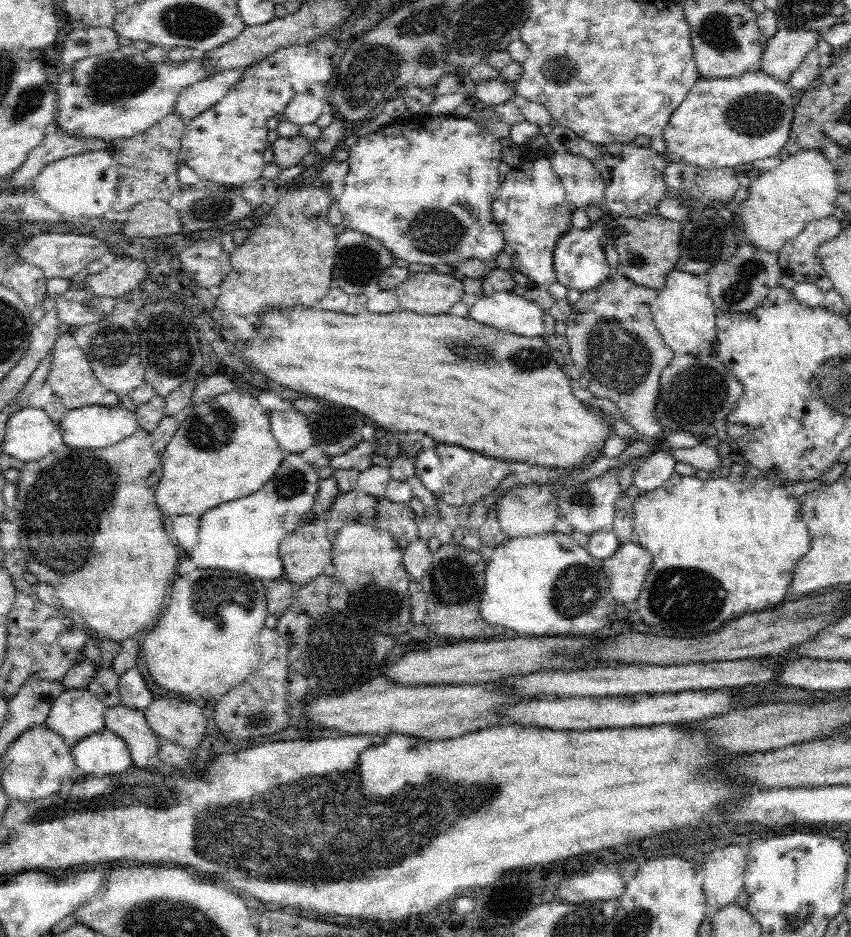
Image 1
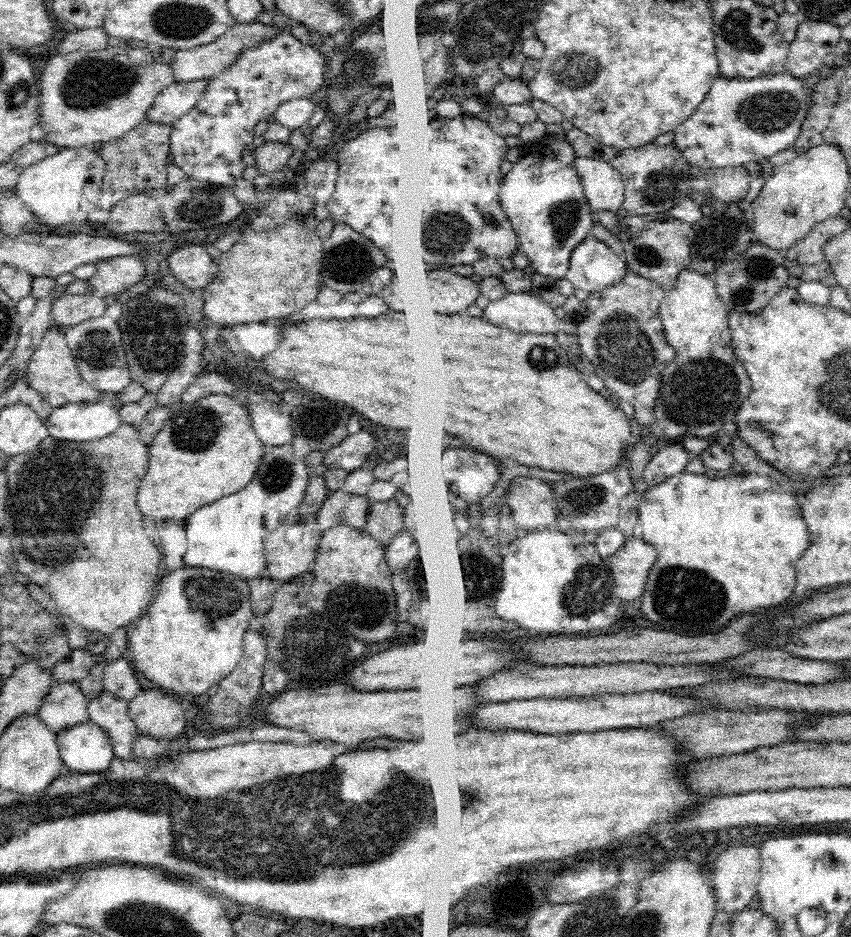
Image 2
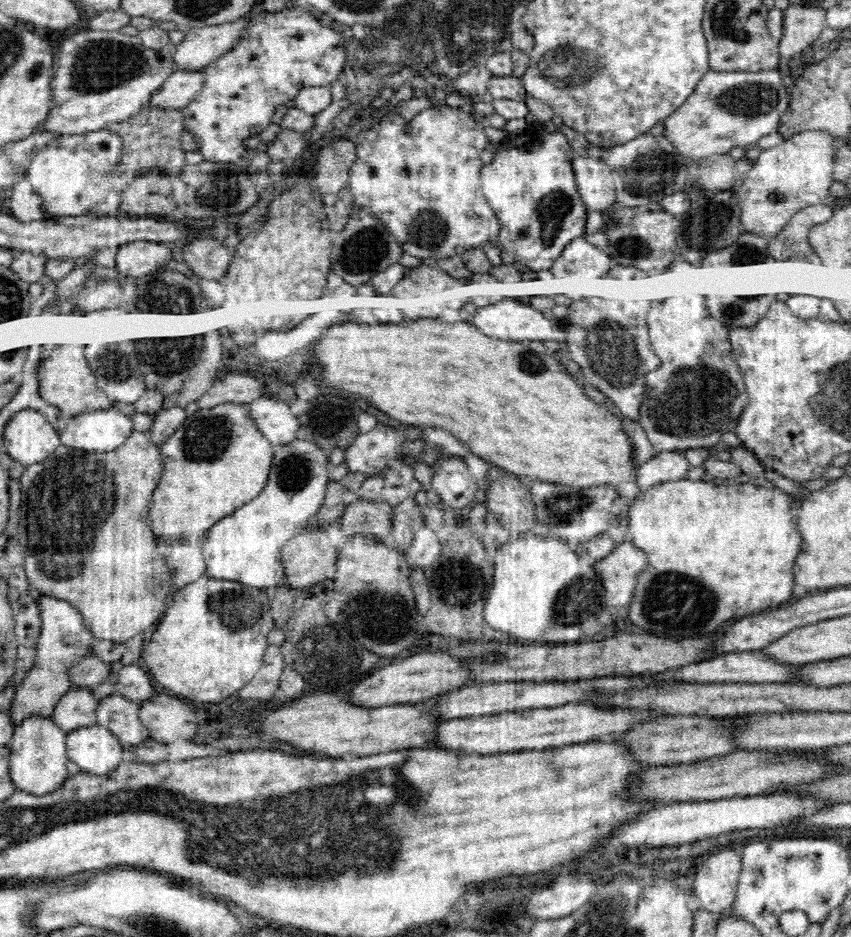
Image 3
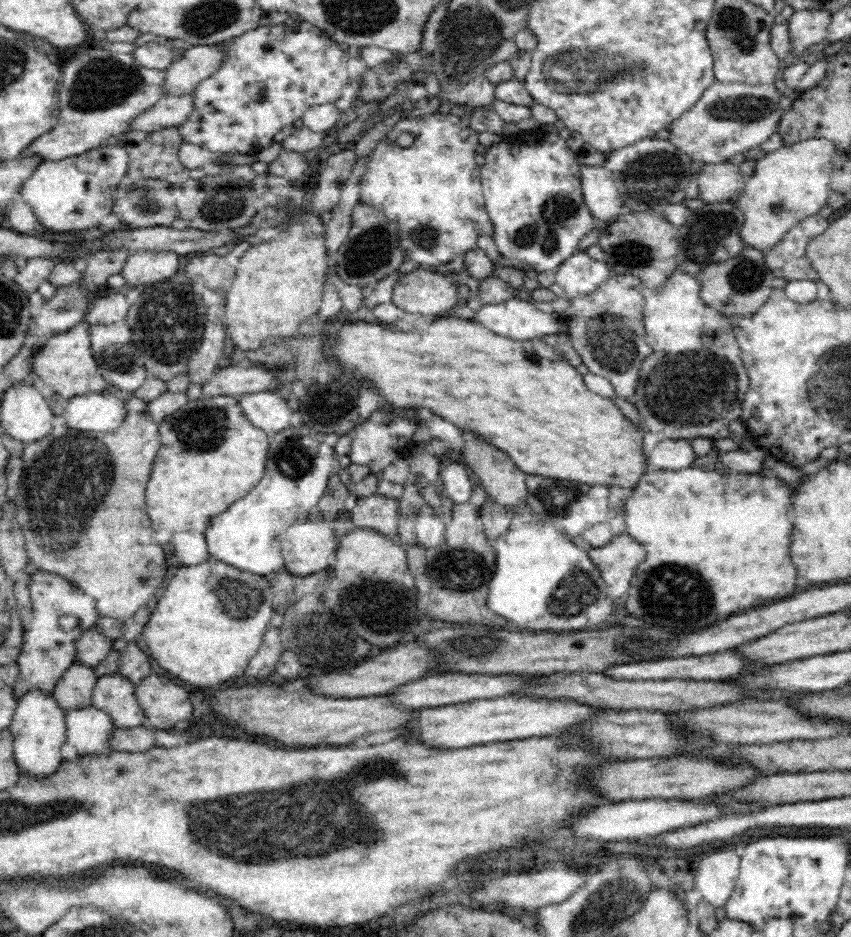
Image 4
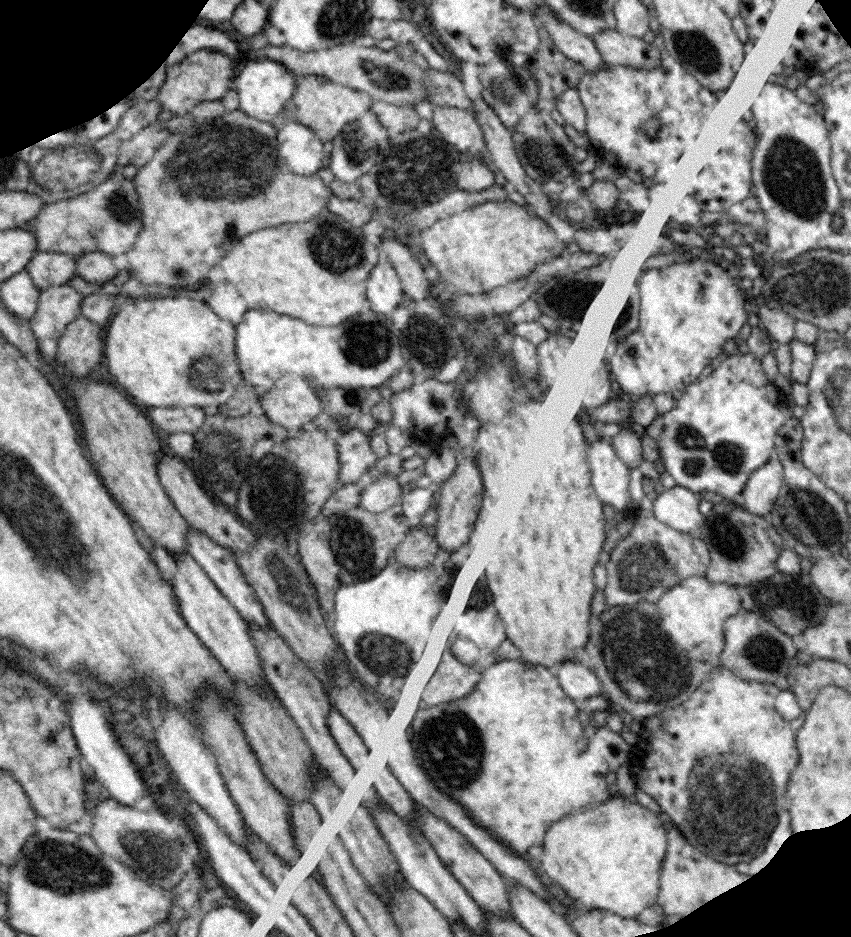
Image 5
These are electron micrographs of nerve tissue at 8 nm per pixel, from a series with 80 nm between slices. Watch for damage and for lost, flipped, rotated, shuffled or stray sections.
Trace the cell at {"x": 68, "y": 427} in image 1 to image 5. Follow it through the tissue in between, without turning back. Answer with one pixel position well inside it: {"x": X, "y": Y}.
{"x": 302, "y": 151}

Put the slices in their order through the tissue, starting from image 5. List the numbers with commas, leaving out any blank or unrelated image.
5, 4, 3, 2, 1

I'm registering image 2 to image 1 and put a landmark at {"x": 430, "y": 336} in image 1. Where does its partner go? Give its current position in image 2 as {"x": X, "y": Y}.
{"x": 443, "y": 336}

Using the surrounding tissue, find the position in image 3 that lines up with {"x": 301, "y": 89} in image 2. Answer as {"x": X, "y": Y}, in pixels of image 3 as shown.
{"x": 316, "y": 71}

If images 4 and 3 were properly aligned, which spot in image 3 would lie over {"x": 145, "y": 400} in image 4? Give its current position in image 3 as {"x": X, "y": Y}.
{"x": 146, "y": 411}

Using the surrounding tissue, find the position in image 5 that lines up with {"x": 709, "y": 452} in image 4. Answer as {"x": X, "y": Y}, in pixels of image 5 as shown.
{"x": 595, "y": 708}

